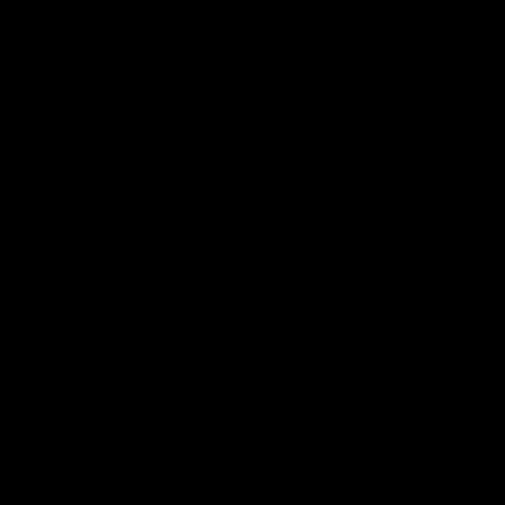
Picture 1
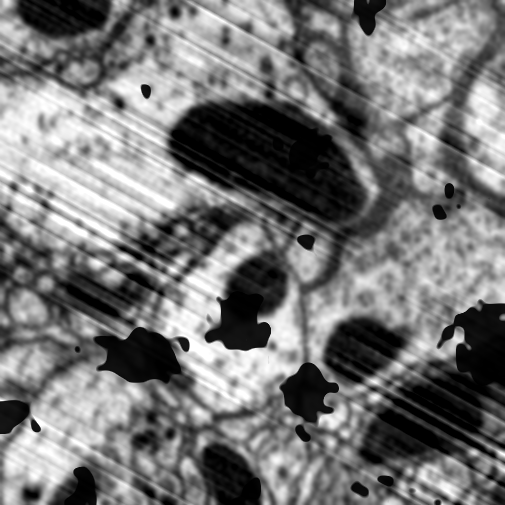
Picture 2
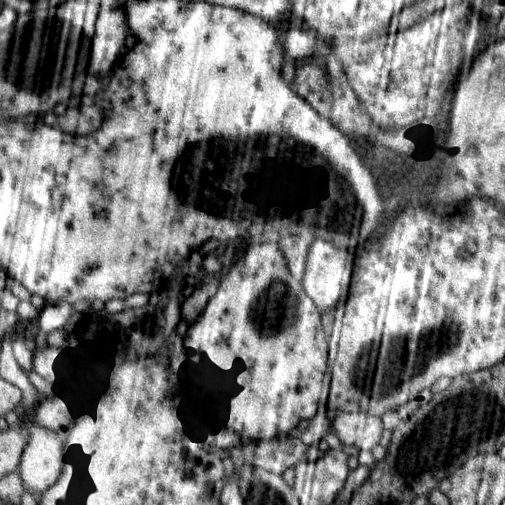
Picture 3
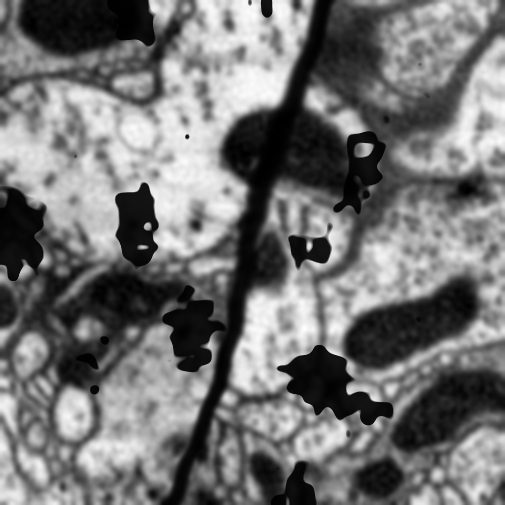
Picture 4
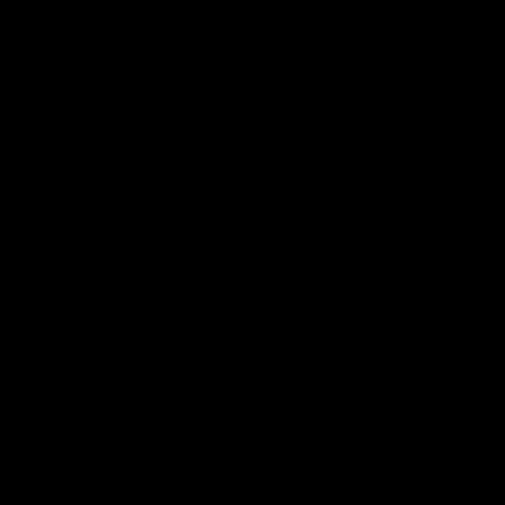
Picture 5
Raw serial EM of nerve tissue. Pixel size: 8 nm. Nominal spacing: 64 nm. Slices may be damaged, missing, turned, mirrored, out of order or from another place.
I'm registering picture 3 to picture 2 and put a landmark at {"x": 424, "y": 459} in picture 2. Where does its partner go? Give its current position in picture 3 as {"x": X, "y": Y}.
{"x": 460, "y": 468}

